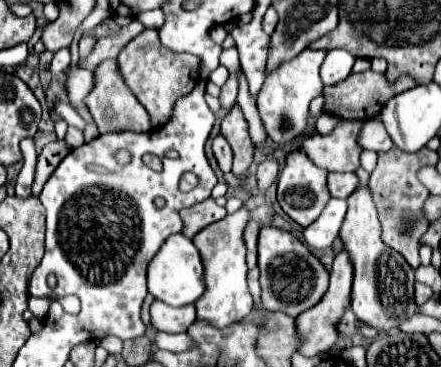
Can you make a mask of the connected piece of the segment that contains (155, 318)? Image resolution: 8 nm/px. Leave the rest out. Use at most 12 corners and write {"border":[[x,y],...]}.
{"border":[[151,305],[151,325],[183,333],[195,321],[195,307]]}

